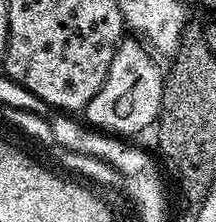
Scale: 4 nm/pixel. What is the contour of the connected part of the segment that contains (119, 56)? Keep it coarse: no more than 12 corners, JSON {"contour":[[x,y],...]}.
{"contour":[[123,37],[84,118],[109,135],[155,125],[164,70]]}

